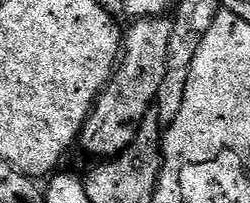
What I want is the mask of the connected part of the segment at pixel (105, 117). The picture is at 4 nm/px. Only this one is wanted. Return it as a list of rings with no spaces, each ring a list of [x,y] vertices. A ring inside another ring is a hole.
[[[141,17],[134,23],[137,24],[130,31],[124,32],[123,54],[113,78],[107,86],[102,87],[93,111],[81,127],[79,147],[87,154],[94,155],[97,161],[114,158],[133,144],[141,124],[150,118],[154,110],[157,94],[167,73],[173,23],[165,17]]]

